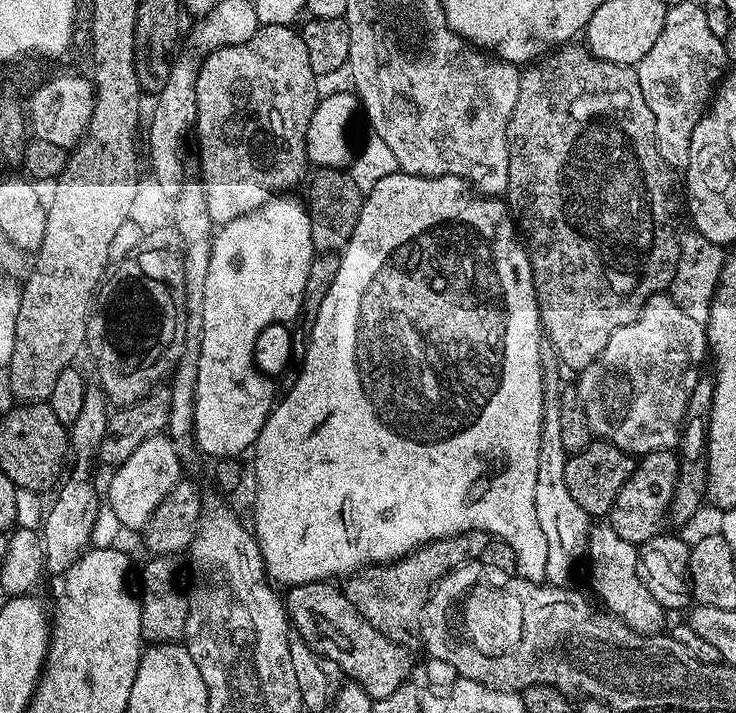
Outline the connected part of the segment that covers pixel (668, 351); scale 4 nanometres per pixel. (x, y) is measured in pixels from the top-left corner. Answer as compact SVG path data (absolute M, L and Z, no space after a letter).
M671 295L651 296L636 320L614 330L602 354L598 354L598 358L575 377L574 387L578 398L582 398L582 410L586 412L586 422L590 422L593 437L608 440L636 458L654 450L675 449L680 442L680 430L684 427L690 390L694 390L702 376L702 372L696 369L696 360L702 359L707 352L705 325L689 318L674 303Z

